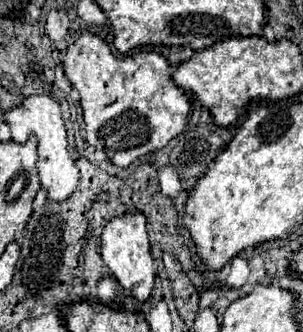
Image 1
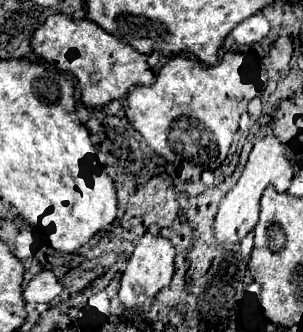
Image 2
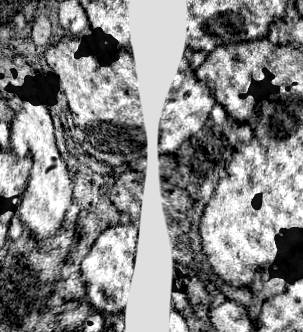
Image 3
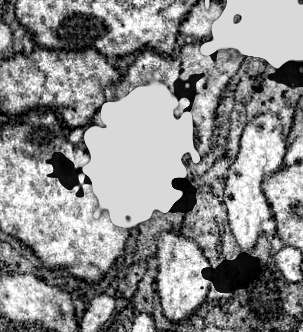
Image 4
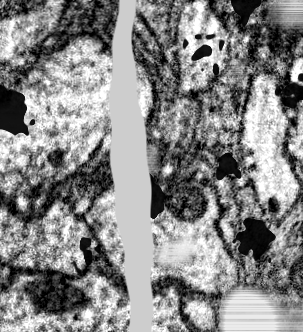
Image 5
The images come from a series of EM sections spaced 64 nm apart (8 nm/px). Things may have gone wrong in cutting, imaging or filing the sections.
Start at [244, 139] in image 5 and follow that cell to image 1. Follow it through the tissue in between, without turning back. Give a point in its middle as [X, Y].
[39, 114]

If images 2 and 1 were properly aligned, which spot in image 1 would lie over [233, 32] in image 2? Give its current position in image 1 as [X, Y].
[106, 19]

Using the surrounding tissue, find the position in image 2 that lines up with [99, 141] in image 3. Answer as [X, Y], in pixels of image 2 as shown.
[202, 150]

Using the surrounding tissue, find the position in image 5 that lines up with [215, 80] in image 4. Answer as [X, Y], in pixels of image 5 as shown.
[218, 258]

